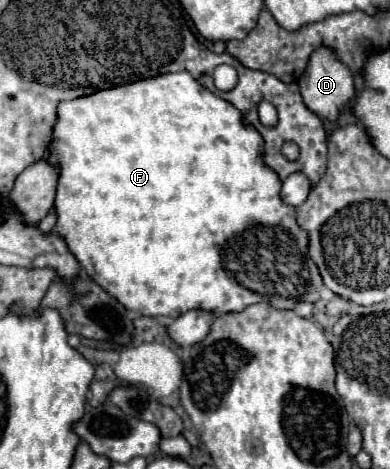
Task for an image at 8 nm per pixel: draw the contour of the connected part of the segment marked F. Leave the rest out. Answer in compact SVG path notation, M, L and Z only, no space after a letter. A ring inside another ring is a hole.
M173 72L155 76L151 80L137 80L131 84L119 84L115 88L105 88L93 92L91 96L79 96L79 100L59 102L57 122L51 132L51 142L47 144L45 160L59 168L55 212L57 224L55 232L61 236L69 250L79 260L81 268L111 296L115 296L127 310L141 312L143 316L169 316L177 318L189 310L201 308L211 312L241 312L251 304L267 302L281 310L291 310L299 300L315 302L323 288L323 280L317 266L307 256L307 232L303 232L295 222L295 208L281 202L281 180L279 176L263 164L263 144L261 134L245 124L243 114L215 96L189 72Z

